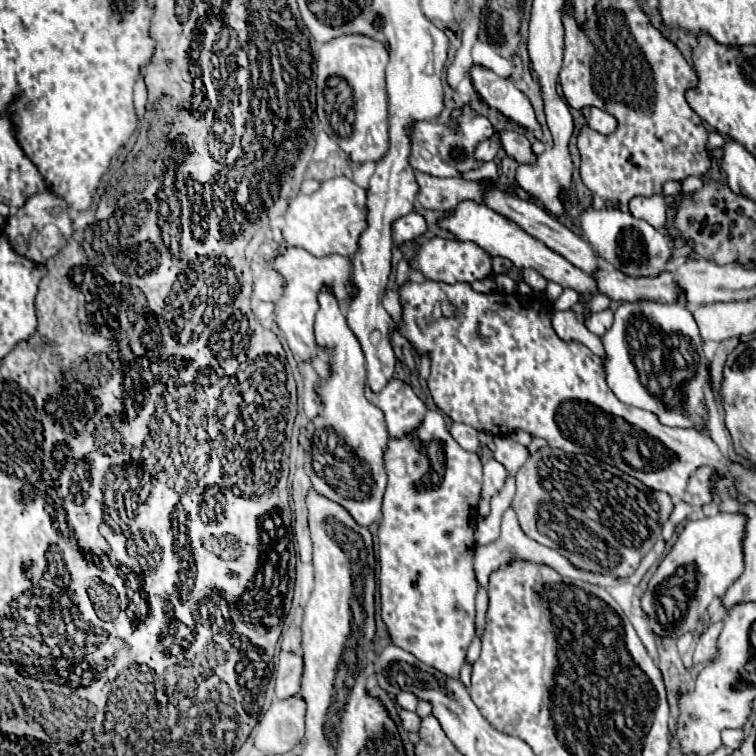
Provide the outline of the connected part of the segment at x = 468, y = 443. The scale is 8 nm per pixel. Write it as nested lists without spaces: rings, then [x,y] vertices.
[[[455,422],[449,430],[453,434],[453,438],[457,440],[457,444],[469,452],[475,452],[477,446],[479,446],[479,438],[477,438],[477,430],[471,428],[471,426],[465,426],[465,424],[459,424]]]

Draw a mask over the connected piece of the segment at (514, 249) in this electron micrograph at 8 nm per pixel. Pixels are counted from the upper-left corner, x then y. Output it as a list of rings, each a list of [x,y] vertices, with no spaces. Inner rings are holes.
[[[461,202],[461,206],[457,206],[457,210],[451,212],[451,216],[443,218],[439,222],[443,228],[447,228],[449,232],[453,232],[459,240],[471,240],[477,246],[481,246],[487,254],[491,256],[503,256],[509,258],[517,268],[533,268],[537,270],[541,276],[545,276],[551,282],[561,284],[563,288],[571,288],[575,292],[579,292],[583,296],[583,300],[589,300],[593,294],[597,294],[597,282],[593,280],[593,276],[585,274],[583,270],[575,268],[571,262],[567,262],[563,256],[559,256],[557,252],[549,250],[543,242],[539,242],[537,238],[533,238],[531,234],[527,234],[521,226],[517,226],[513,220],[497,214],[495,210],[491,210],[485,204],[475,204],[475,202]]]

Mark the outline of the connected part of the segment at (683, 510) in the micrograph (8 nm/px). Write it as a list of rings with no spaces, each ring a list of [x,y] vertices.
[[[677,500],[677,502],[675,502],[675,510],[673,510],[671,518],[669,518],[669,520],[667,520],[667,524],[663,526],[663,538],[665,538],[665,540],[669,540],[669,538],[671,538],[671,534],[673,534],[673,530],[675,530],[675,526],[677,526],[679,522],[683,522],[691,512],[693,512],[693,508],[691,508],[687,502]]]

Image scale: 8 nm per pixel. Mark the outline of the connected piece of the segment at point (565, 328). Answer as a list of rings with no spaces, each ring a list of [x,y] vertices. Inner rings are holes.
[[[569,308],[563,312],[553,312],[553,328],[557,332],[559,338],[563,340],[575,340],[585,344],[593,354],[605,358],[605,350],[601,344],[601,338],[593,332],[587,330],[585,322],[581,318],[577,318],[577,314]]]

